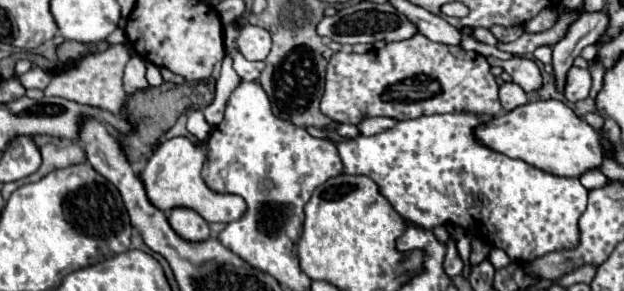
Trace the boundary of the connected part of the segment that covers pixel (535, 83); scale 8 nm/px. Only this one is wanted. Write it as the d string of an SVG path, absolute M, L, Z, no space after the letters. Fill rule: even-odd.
M514 57L510 61L500 61L500 67L504 67L504 71L512 77L512 81L520 85L526 93L538 91L542 87L540 69L536 67L534 61L526 57Z

